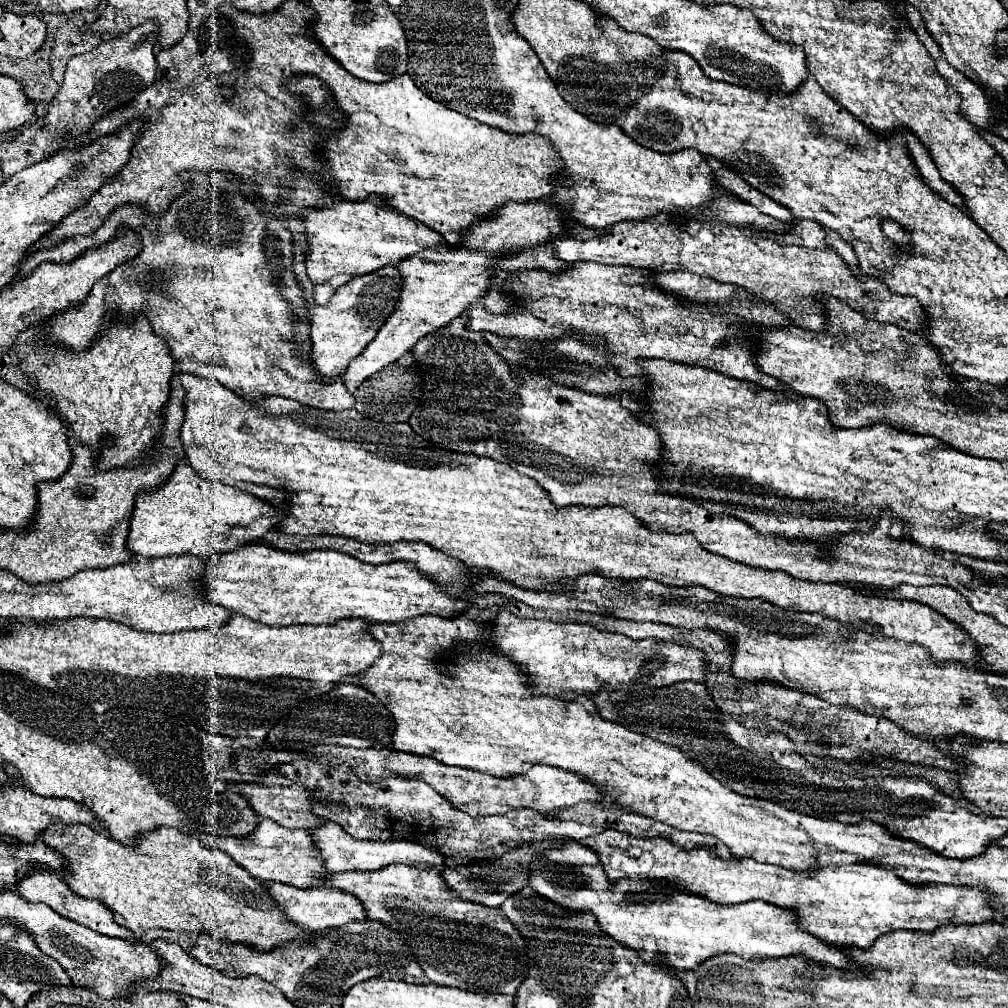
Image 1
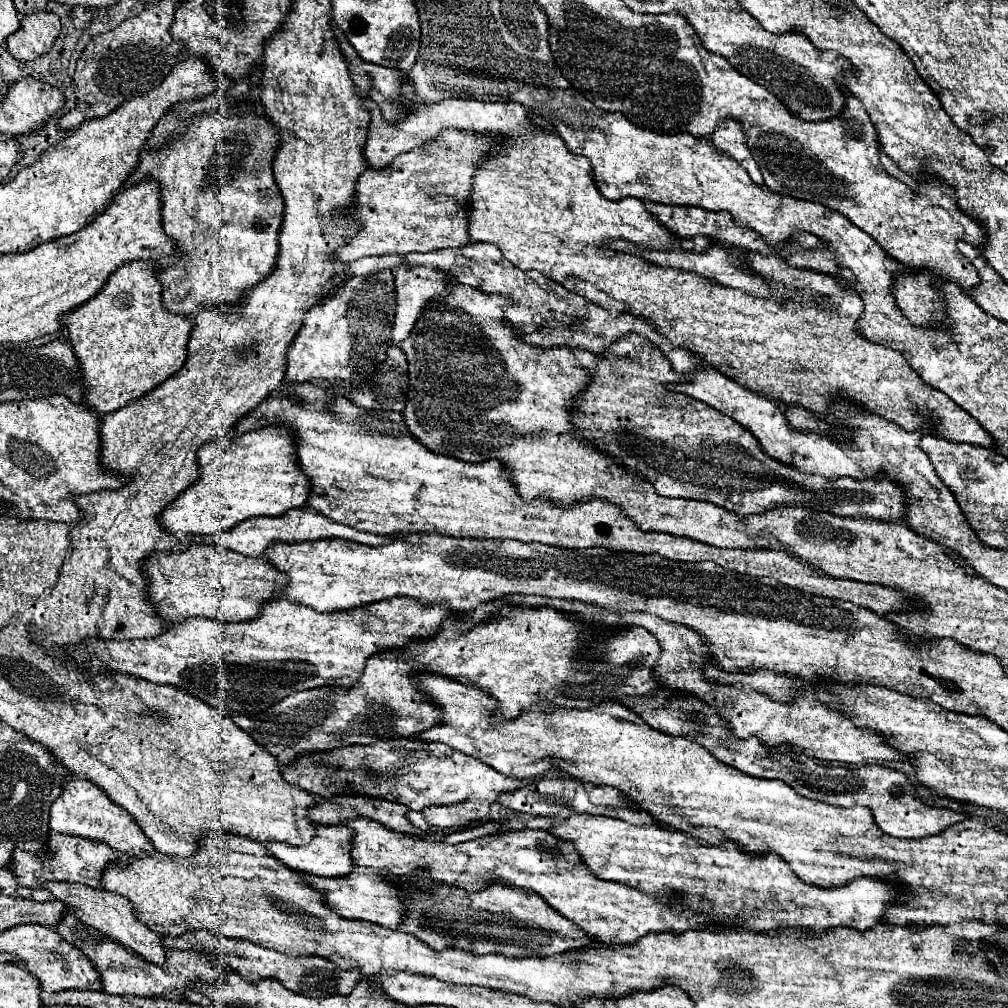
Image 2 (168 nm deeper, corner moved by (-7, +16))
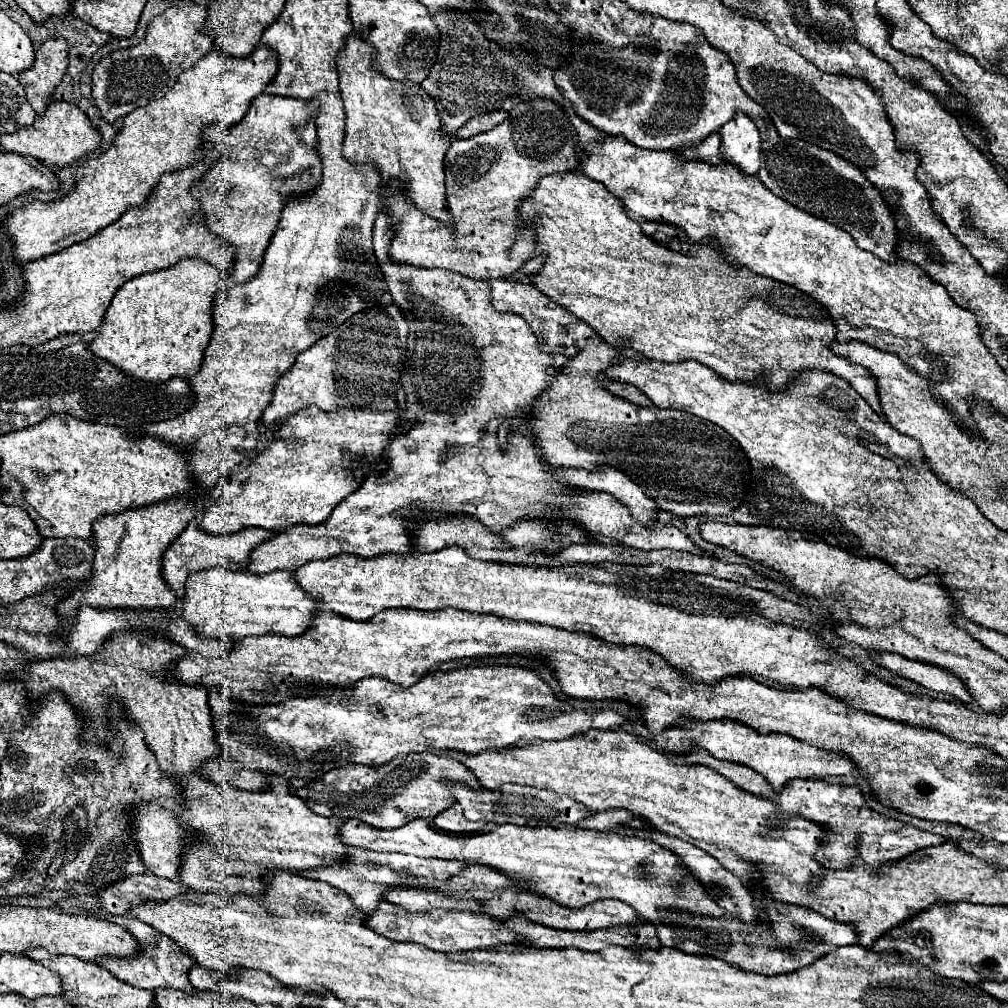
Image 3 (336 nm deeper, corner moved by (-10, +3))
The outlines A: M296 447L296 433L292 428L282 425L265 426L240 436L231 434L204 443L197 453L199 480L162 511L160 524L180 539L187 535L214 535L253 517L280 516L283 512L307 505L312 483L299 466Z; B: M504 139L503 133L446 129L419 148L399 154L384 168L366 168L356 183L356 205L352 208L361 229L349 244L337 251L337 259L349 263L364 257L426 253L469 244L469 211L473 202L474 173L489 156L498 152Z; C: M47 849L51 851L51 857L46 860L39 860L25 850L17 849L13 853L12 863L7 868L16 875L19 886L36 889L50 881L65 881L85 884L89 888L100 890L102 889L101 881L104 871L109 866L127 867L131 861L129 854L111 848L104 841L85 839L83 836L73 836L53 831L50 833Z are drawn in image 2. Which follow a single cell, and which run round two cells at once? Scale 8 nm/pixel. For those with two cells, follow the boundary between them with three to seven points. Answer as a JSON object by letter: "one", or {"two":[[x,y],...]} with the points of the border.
{"A":"one","B":"one","C":"one"}

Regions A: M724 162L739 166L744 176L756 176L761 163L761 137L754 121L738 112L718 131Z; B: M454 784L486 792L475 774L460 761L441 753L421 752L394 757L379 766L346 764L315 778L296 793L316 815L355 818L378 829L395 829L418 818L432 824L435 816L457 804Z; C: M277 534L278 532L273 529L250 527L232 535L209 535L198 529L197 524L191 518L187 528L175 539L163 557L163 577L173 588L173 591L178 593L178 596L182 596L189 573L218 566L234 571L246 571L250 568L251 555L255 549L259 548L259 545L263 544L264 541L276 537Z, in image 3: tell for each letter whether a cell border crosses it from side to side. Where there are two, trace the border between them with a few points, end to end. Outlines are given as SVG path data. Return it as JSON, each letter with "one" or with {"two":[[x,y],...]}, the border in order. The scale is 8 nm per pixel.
{"A":"one","B":"one","C":"one"}

